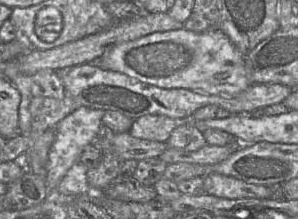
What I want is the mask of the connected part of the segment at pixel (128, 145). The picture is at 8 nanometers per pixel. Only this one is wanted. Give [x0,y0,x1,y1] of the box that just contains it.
[113,132,169,161]

